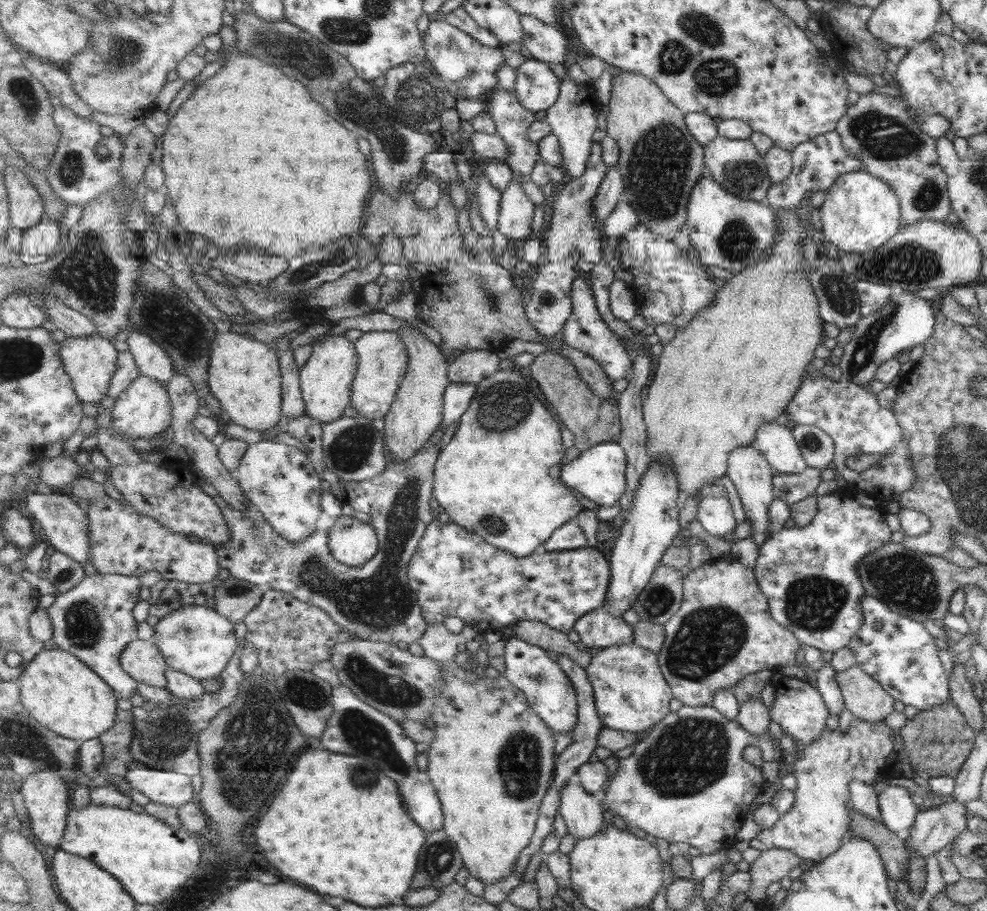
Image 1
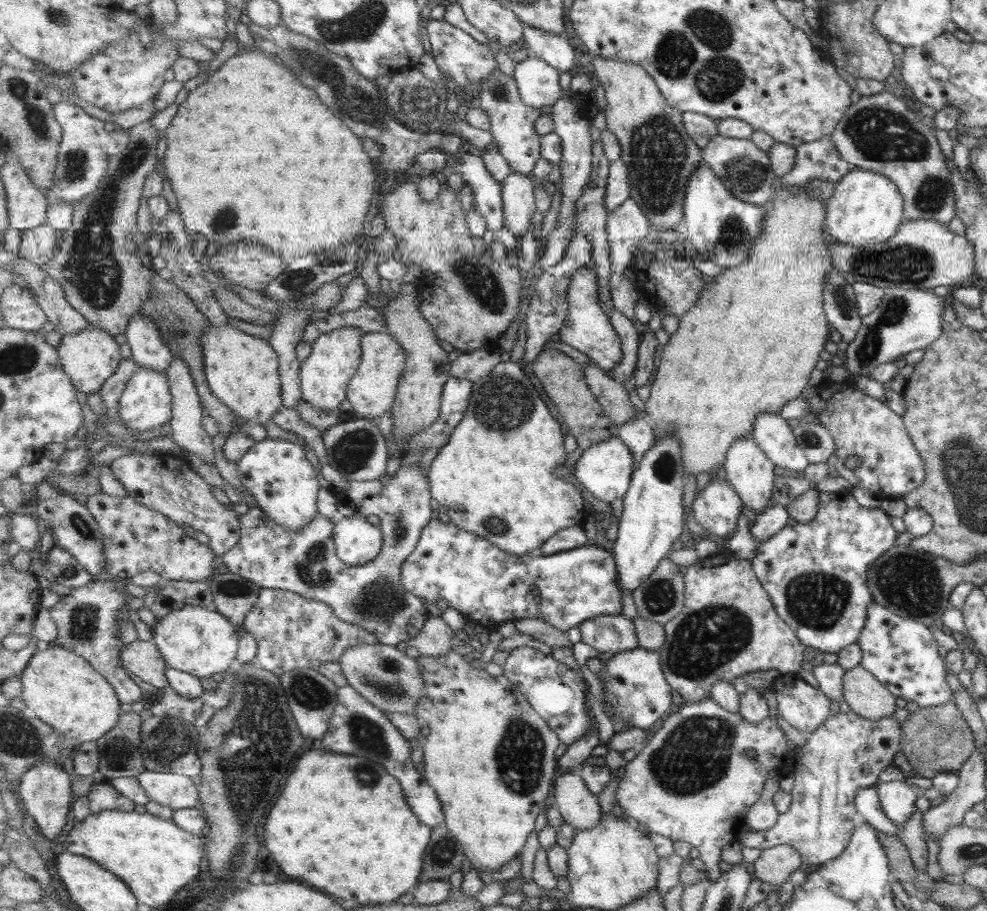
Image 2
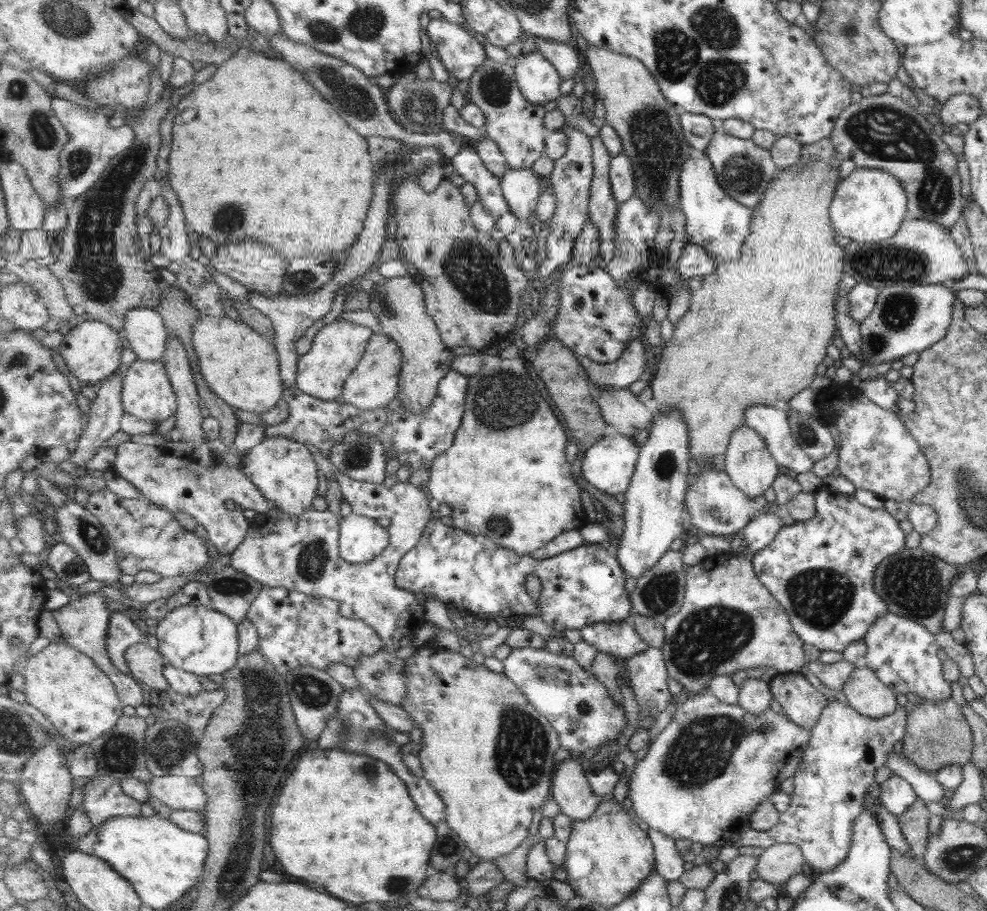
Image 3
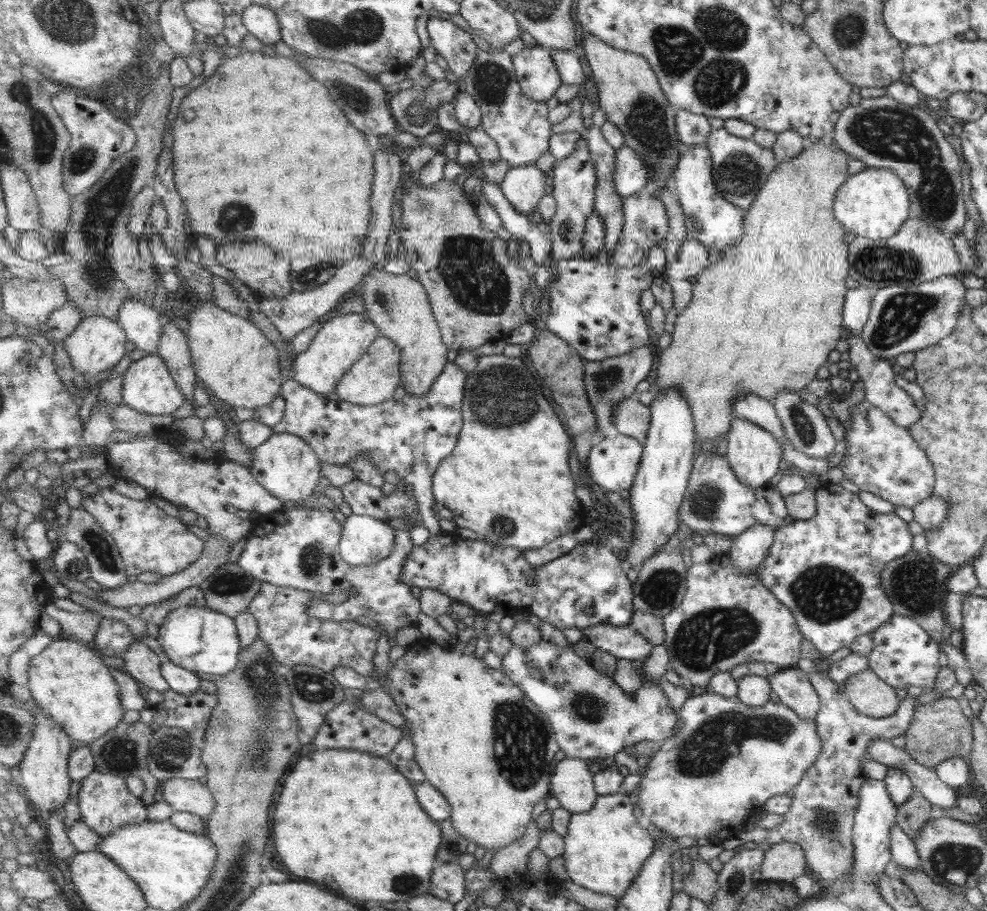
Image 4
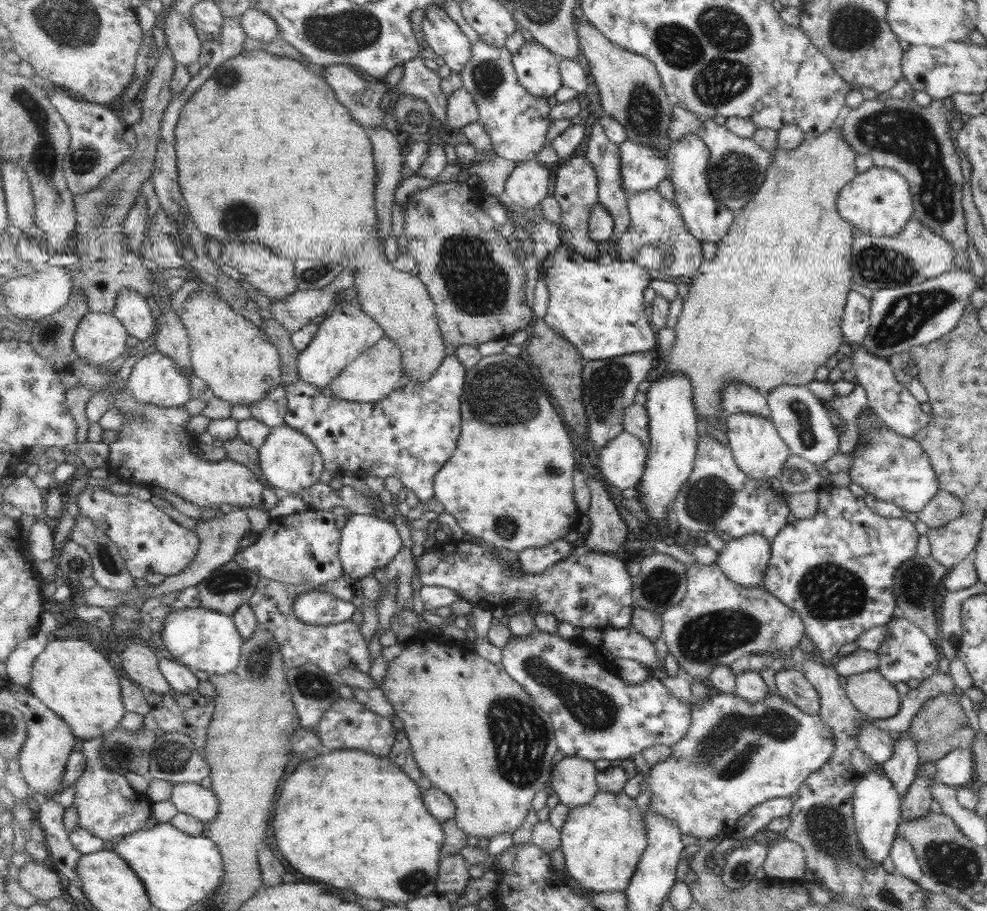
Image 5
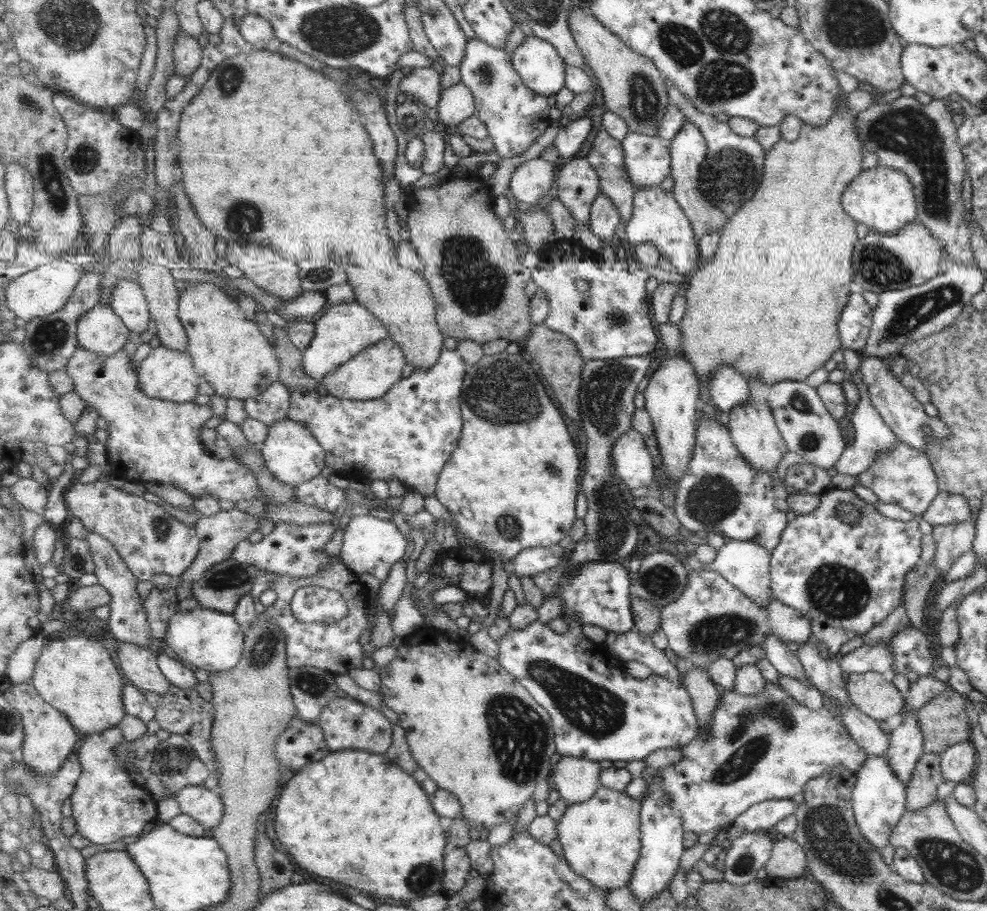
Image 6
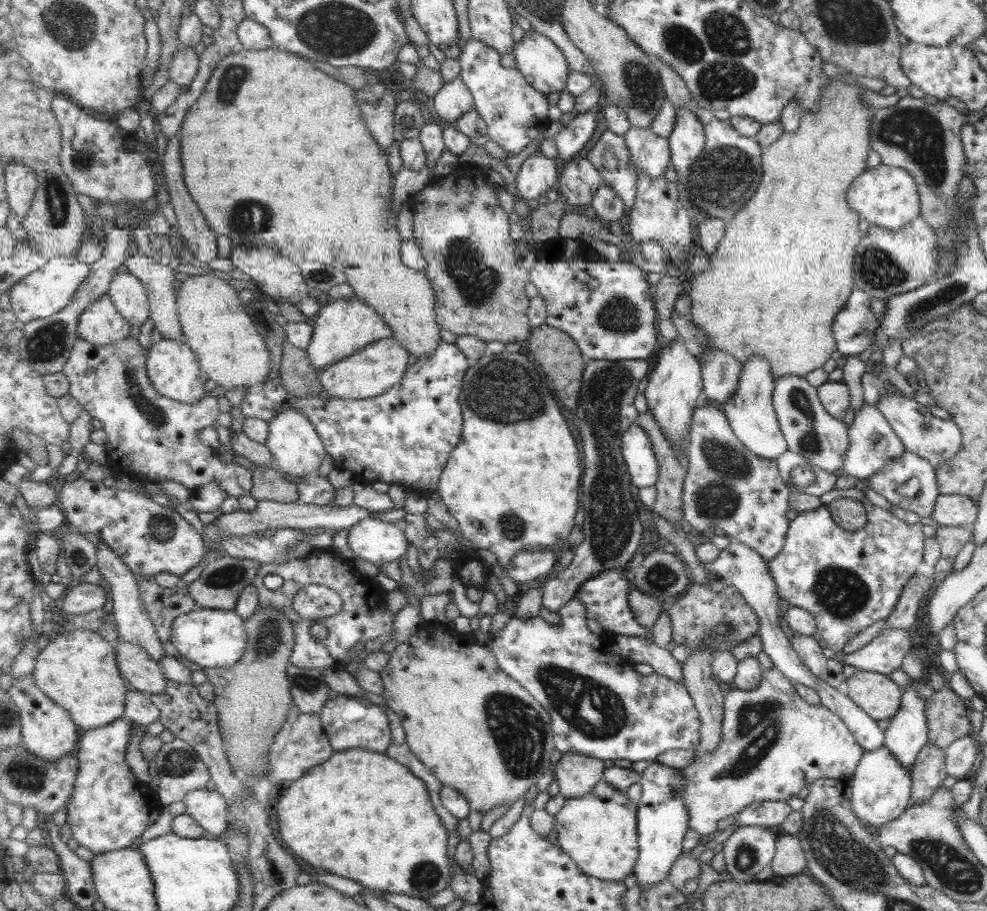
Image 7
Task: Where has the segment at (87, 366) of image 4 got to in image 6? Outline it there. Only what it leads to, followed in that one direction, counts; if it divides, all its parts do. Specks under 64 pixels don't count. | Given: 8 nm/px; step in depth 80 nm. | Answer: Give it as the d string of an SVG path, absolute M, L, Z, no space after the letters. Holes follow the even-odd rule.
M98 304L78 322L78 341L97 354L113 355L129 342L128 325L108 304Z

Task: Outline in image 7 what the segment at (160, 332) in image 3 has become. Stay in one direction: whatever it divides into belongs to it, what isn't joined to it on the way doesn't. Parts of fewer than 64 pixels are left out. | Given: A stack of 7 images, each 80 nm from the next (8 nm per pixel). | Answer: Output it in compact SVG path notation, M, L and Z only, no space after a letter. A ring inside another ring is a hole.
M129 269L127 272L115 274L108 294L116 304L117 310L133 326L143 326L151 317L147 288Z

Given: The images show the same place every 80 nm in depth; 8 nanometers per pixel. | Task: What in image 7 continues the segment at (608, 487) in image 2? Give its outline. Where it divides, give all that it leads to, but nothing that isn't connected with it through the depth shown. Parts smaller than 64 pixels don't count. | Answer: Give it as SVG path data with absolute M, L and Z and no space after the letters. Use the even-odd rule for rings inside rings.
M637 422L623 435L623 456L634 486L655 486L660 477L659 461L648 432Z

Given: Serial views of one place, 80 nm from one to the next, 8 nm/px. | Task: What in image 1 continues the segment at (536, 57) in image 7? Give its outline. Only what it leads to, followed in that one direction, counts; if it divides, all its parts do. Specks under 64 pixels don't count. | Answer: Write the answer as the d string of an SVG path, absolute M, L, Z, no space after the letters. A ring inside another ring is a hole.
M526 59L516 71L516 92L523 107L539 113L549 111L559 100L561 78L549 63Z

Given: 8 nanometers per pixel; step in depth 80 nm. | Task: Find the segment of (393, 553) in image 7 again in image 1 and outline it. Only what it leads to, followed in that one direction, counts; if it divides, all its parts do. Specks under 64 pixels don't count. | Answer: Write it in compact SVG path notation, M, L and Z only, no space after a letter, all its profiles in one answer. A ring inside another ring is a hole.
M338 516L329 529L328 541L335 558L353 567L369 563L379 552L375 528L354 516Z

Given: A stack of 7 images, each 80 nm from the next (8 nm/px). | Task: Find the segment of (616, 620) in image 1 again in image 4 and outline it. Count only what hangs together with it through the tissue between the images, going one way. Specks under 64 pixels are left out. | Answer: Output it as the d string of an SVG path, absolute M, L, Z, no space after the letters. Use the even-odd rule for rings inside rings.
M601 624L585 629L584 634L596 649L609 651L615 659L646 662L654 649L654 644L631 624L625 627Z

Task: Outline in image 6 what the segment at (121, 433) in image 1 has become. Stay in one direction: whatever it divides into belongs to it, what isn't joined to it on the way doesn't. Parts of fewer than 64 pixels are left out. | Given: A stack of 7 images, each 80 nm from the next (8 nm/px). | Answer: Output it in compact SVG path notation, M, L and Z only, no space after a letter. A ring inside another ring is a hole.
M160 344L152 349L139 365L140 389L147 395L173 402L191 402L199 394L199 382L203 376L196 370L192 356L187 350L179 352Z

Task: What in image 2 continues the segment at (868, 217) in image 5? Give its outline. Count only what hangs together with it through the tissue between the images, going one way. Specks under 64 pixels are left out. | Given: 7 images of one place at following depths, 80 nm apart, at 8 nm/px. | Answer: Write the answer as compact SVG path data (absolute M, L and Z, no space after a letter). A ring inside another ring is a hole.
M852 168L835 184L833 194L826 200L825 231L842 244L864 247L891 238L905 220L903 199L895 184L886 176Z

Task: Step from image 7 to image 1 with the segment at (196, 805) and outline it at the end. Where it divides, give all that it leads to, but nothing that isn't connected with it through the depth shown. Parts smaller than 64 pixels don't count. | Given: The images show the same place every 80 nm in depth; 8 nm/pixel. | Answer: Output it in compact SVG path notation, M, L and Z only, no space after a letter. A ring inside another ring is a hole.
M133 761L128 767L128 773L125 776L128 784L157 804L179 808L182 804L197 801L191 777L185 773L171 772L167 769L153 769L141 761Z

